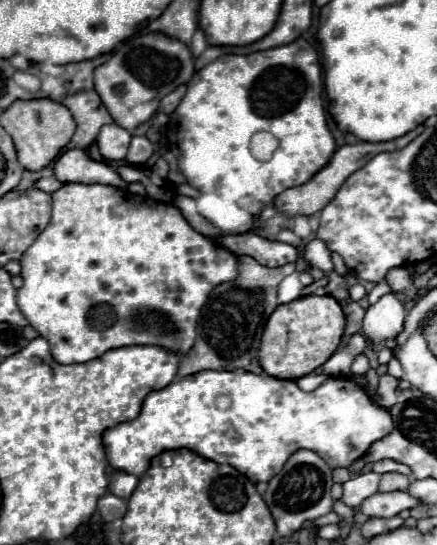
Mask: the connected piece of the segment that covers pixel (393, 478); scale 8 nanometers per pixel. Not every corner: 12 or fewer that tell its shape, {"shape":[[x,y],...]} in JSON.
{"shape":[[383,473],[379,491],[397,491],[397,473]]}

